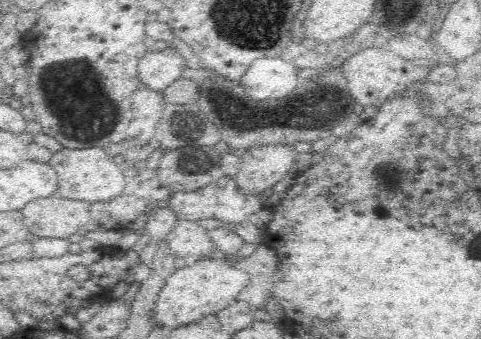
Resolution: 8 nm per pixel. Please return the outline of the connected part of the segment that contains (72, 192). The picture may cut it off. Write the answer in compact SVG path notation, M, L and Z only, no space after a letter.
M91 147L91 149L61 149L59 153L53 153L51 167L59 175L59 193L67 199L79 199L79 201L107 201L123 193L125 189L125 175L121 173L119 165L113 163L113 159L107 155L103 147Z

